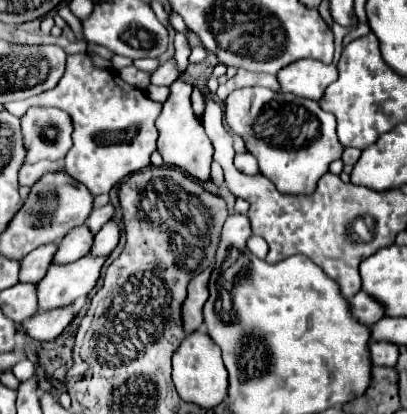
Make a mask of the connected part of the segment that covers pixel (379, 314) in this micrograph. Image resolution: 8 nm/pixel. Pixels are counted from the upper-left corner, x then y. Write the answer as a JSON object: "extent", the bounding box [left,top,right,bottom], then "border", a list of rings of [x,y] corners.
{"extent":[349,291,385,323],"border":[[[359,291],[355,297],[349,299],[353,305],[353,313],[357,319],[361,319],[363,323],[377,323],[379,319],[385,317],[385,309],[381,309],[381,305],[377,305],[377,301],[373,301],[371,297],[367,297],[365,291]]]}

